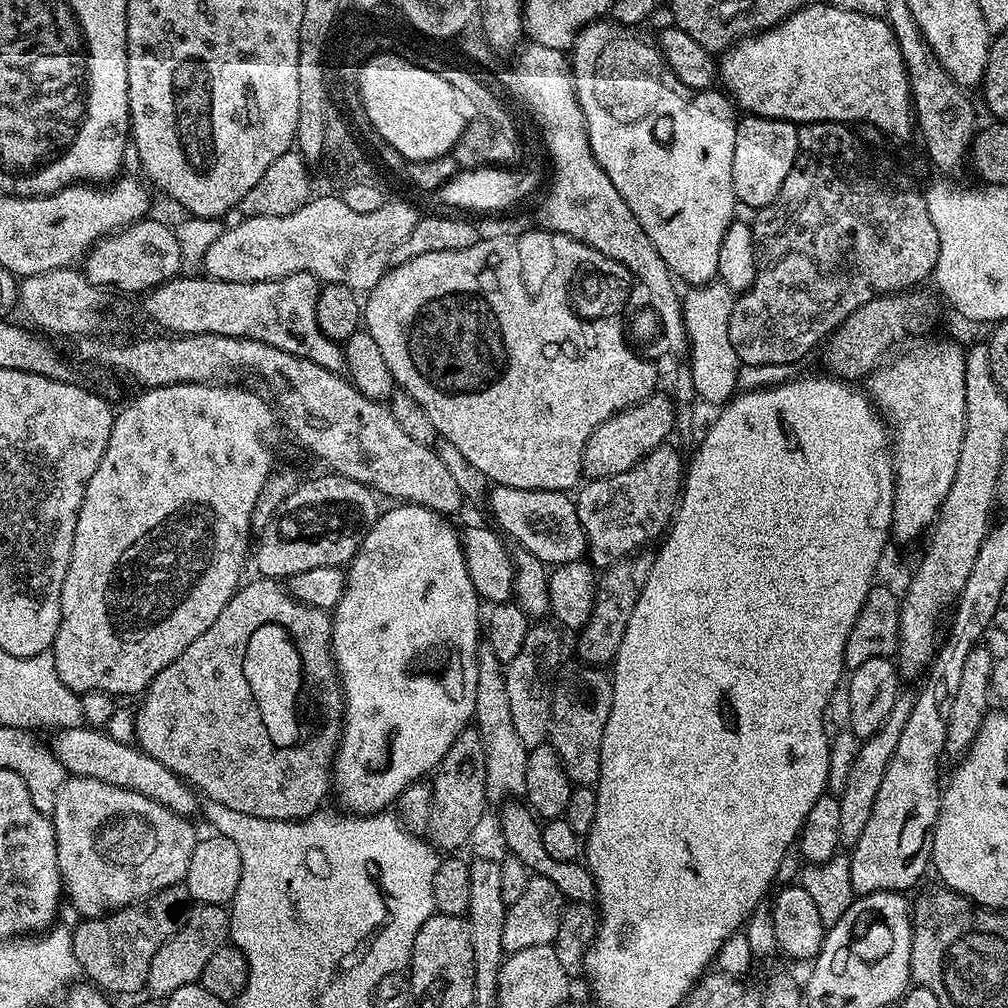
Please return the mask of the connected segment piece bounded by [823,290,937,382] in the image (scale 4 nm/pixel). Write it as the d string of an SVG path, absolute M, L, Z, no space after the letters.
M924 290L889 292L866 302L866 306L858 306L858 310L847 316L823 345L824 364L828 367L825 369L837 378L859 381L859 376L867 377L889 355L888 348L894 347L899 340L930 331L936 324L937 297L920 291Z

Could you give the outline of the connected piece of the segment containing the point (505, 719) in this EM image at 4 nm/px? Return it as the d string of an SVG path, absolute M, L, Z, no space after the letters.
M487 642L481 643L478 658L478 690L476 691L476 715L474 717L474 727L479 732L484 743L484 753L486 754L486 774L488 775L488 799L503 801L505 798L520 798L524 795L526 786L526 758L530 751L526 746L522 746L522 738L518 738L514 731L514 718L510 718L510 698L506 698L506 682L504 681L504 668L502 662L490 650Z

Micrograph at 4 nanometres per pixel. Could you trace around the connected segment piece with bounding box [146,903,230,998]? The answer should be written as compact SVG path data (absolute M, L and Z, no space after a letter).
M193 903L179 930L169 940L162 942L162 946L158 946L158 954L154 954L150 962L147 991L149 993L152 991L160 998L166 998L174 990L178 990L178 986L197 983L202 970L206 970L206 962L210 962L214 950L229 943L230 918L228 913L229 909L222 904Z

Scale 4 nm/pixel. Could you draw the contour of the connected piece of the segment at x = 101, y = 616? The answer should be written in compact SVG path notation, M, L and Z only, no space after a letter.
M213 382L211 384L171 384L161 388L150 388L141 391L139 393L141 396L134 397L121 412L119 409L115 413L112 429L110 430L110 442L106 442L106 454L102 454L102 462L98 462L98 470L94 470L94 478L90 478L90 482L86 486L86 494L80 507L78 522L74 526L74 546L72 547L70 566L66 570L66 582L62 582L60 625L58 626L58 634L54 638L50 649L54 662L58 666L58 678L62 678L62 682L66 682L66 686L70 686L70 690L74 693L83 694L90 690L98 690L99 692L107 692L113 698L132 696L135 692L137 694L143 693L155 676L162 670L166 670L166 666L170 666L170 662L174 662L178 658L178 654L182 654L182 650L186 650L186 646L190 646L190 642L194 642L194 638L198 638L198 634L206 634L206 630L210 630L214 618L218 618L218 614L222 614L226 602L230 602L230 598L236 593L236 589L241 587L242 579L240 580L240 575L244 572L244 563L247 560L249 563L250 560L248 536L250 537L251 514L254 511L254 504L258 499L258 494L262 491L262 486L266 485L268 476L274 471L272 452L268 449L268 435L271 434L272 427L278 424L278 416L273 405L267 399L264 401L258 393L251 392L248 388L223 388L224 386L223 383Z

